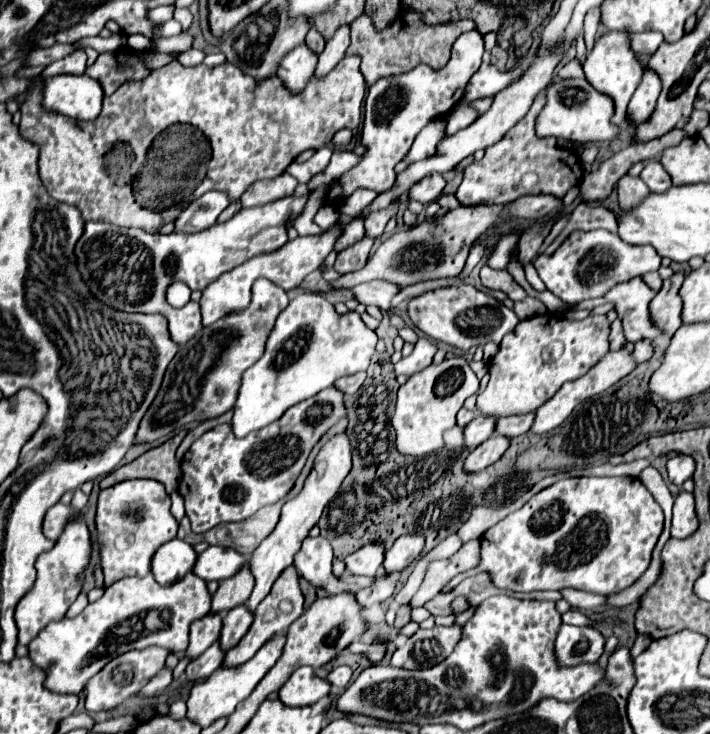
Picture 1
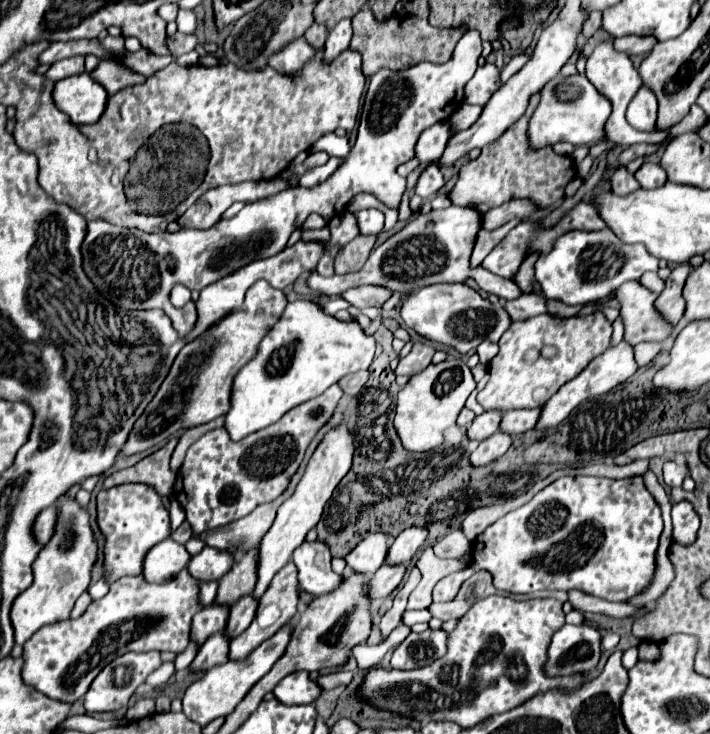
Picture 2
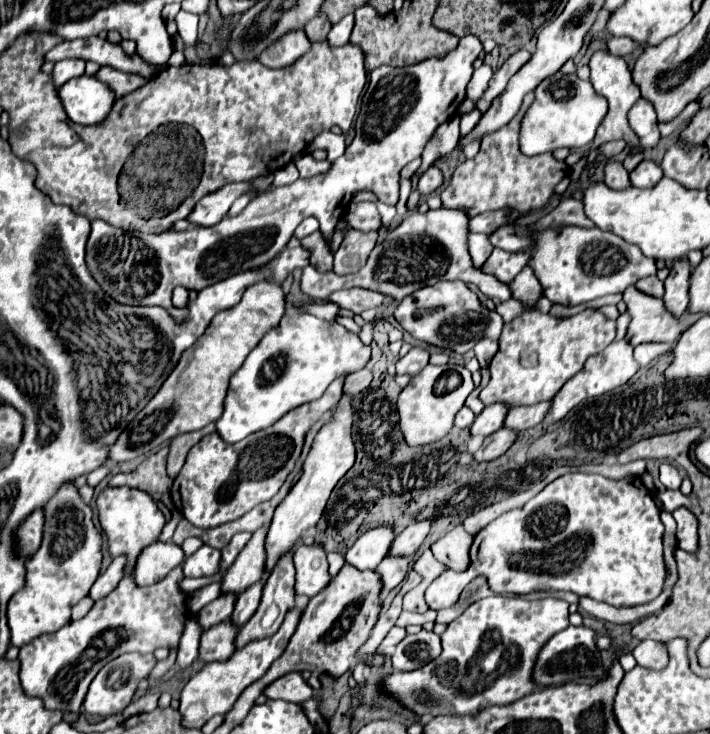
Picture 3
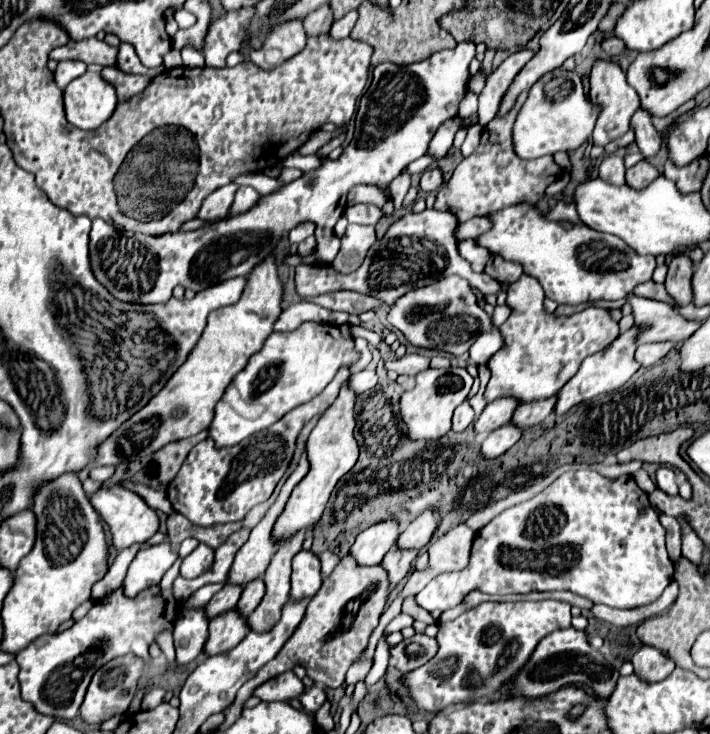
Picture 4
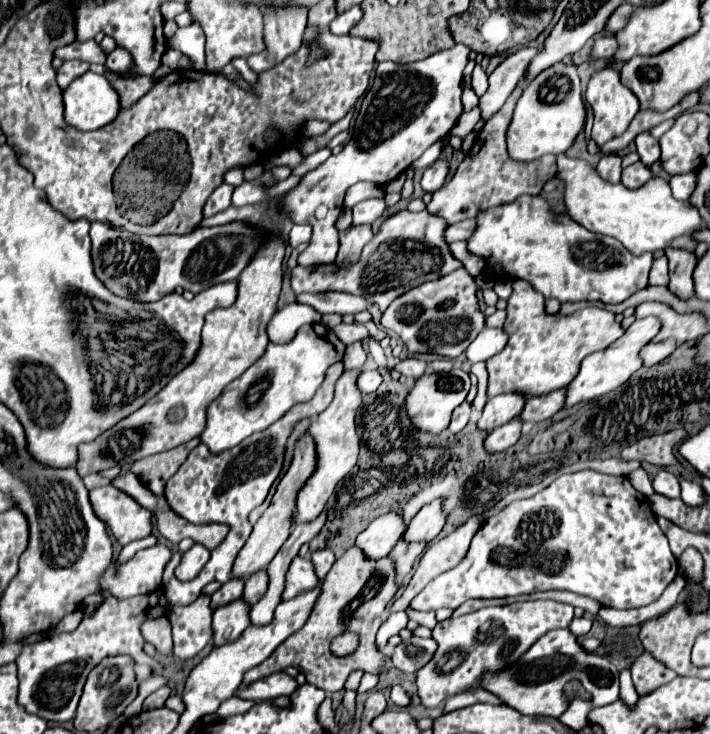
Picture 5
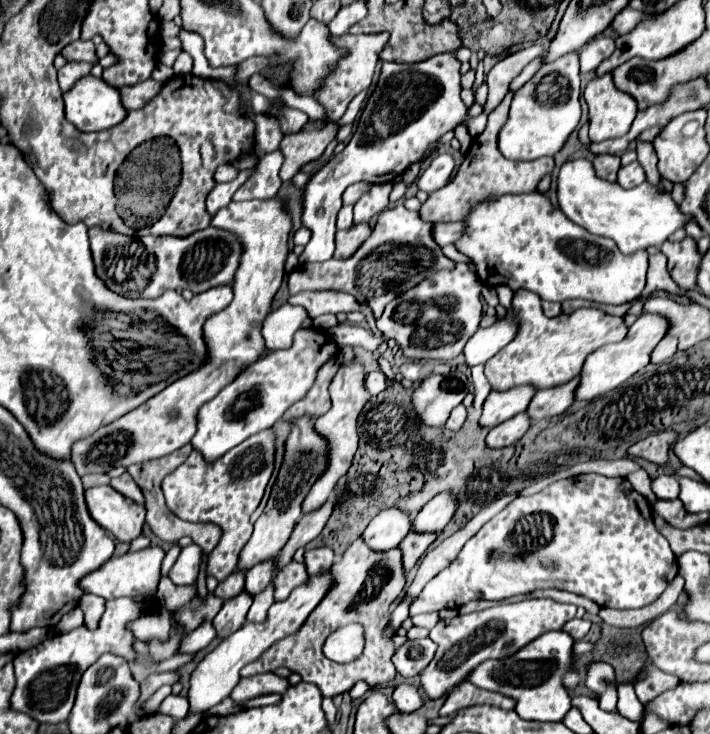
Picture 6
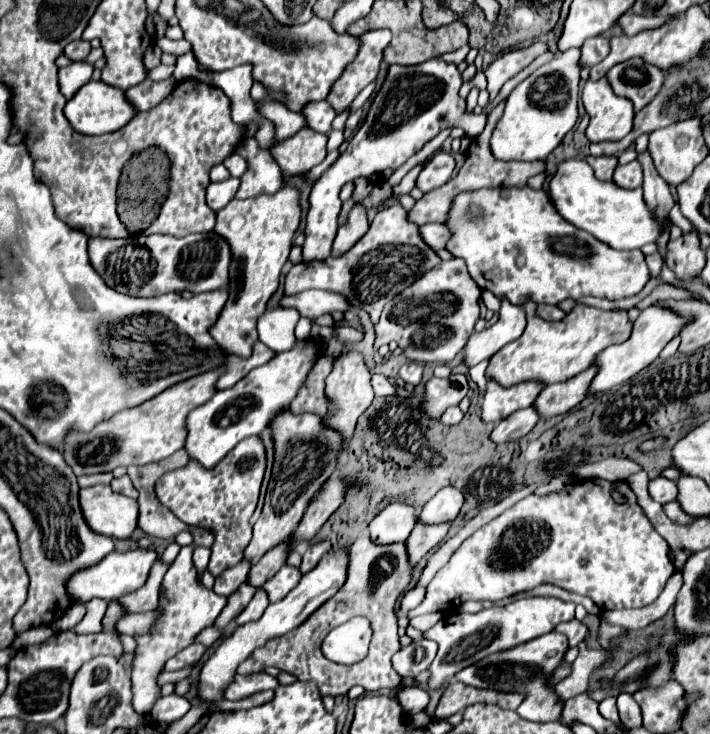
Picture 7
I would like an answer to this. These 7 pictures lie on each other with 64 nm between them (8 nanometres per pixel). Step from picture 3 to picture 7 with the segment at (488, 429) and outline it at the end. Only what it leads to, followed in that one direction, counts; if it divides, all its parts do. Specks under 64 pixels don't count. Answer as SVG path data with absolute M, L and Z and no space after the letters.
M490 380L482 400L482 420L496 424L508 418L512 412L532 406L542 388L544 384L540 382L522 382L512 388L502 388L500 384Z

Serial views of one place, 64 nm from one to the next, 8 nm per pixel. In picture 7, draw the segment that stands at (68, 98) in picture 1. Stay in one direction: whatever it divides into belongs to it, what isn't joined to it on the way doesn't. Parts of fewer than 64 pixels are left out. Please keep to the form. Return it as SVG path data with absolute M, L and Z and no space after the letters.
M90 80L88 84L84 84L76 92L76 96L72 96L72 100L66 102L64 114L66 114L68 122L72 124L72 128L76 132L90 134L90 136L98 136L98 134L108 134L108 132L120 130L136 114L136 110L130 106L130 102L126 100L124 92L120 88L108 86L104 82Z

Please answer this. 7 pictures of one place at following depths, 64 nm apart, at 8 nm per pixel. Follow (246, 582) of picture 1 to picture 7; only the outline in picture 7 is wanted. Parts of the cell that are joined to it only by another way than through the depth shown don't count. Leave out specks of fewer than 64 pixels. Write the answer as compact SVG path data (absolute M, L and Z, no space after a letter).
M280 414L272 420L274 430L274 442L276 442L276 454L274 454L274 474L266 492L266 502L262 508L262 516L254 524L254 536L250 544L244 550L244 560L256 562L260 556L264 556L274 546L286 542L298 522L304 516L304 510L314 496L314 492L330 478L330 474L336 470L338 454L342 440L340 436L322 426L322 418L314 414Z

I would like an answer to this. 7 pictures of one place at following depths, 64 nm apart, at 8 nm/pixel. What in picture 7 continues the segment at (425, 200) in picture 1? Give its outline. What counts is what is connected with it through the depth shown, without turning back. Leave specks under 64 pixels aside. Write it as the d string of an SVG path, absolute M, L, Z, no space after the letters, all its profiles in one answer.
M436 152L428 162L426 166L422 168L418 180L416 180L416 186L422 190L422 192L430 192L434 188L440 188L442 184L446 184L450 180L454 172L454 158L446 152Z

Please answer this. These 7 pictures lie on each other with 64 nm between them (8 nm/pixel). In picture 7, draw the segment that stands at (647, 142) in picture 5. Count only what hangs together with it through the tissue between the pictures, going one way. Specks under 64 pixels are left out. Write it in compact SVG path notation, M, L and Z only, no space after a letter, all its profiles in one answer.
M648 150L638 154L638 162L644 168L644 200L648 200L650 208L658 210L658 216L666 216L670 212L670 208L674 206L668 184L664 180L660 180Z

